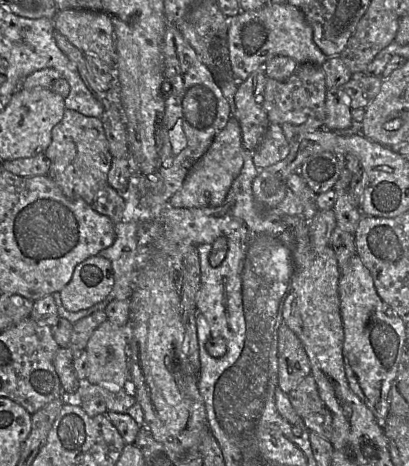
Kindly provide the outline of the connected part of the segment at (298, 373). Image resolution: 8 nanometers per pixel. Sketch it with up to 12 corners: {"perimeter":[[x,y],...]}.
{"perimeter":[[278,330],[278,387],[288,394],[311,374],[303,344]]}

